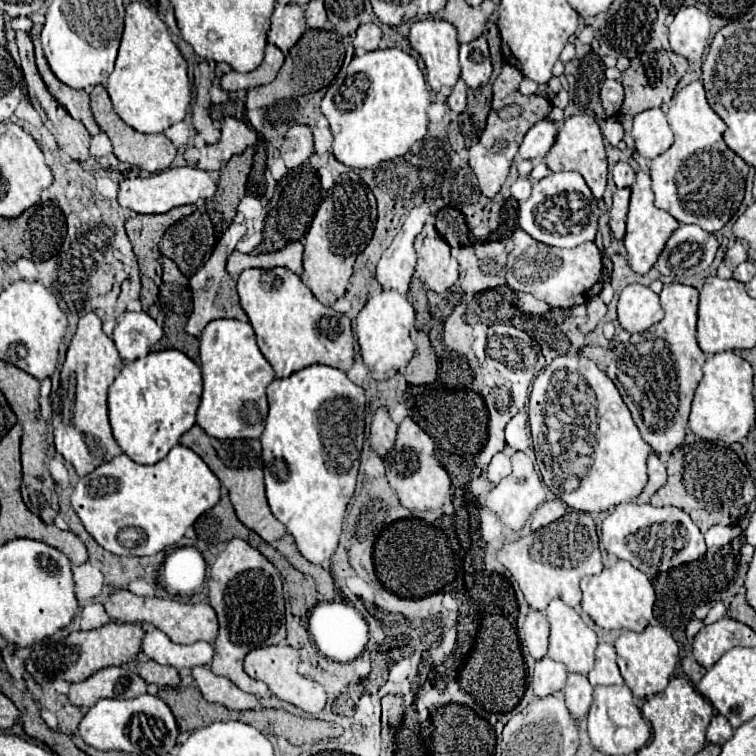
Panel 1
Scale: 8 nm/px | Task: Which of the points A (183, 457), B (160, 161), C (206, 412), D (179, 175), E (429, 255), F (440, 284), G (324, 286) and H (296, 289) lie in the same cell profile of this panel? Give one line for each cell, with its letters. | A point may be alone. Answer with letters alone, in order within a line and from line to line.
A
B
C
D
E F
G
H

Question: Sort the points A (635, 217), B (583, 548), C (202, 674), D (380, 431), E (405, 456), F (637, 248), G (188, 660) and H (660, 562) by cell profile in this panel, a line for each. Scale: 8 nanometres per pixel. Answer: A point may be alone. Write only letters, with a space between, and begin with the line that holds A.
A F
B
C
D
E
G
H

